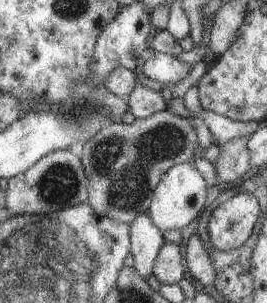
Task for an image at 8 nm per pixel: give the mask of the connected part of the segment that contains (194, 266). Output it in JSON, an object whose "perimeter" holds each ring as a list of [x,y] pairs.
{"perimeter":[[[199,234],[192,235],[189,238],[185,257],[187,257],[187,267],[192,277],[204,286],[212,285],[215,282],[218,273],[215,259],[212,260],[209,257],[209,253],[207,253]]]}

